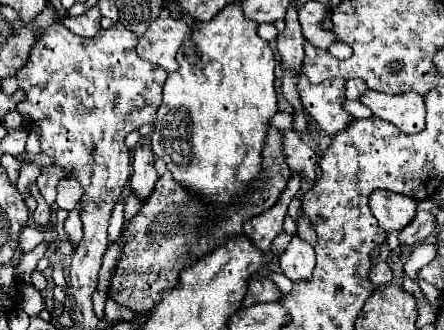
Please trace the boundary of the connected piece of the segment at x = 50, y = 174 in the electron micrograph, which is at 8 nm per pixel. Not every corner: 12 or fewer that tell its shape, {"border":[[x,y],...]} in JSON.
{"border":[[54,165],[42,169],[36,185],[48,205],[56,201],[56,183],[66,177]]}

